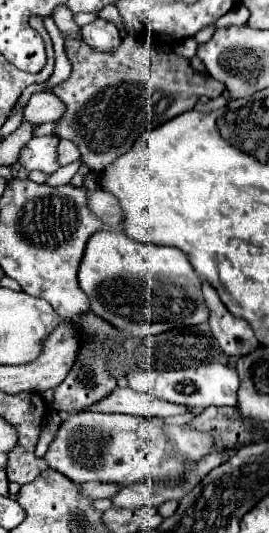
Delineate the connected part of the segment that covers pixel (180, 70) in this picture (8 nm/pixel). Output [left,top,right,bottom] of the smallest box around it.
[53,36,225,172]

